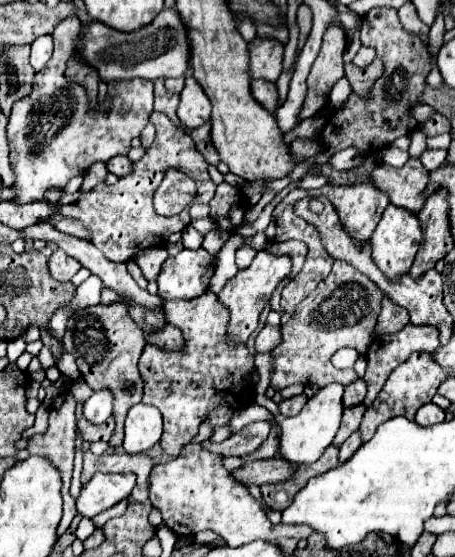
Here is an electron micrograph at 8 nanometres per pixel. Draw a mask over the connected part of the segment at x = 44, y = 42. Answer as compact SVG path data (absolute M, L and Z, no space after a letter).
M50 34L38 36L32 42L32 54L30 54L30 64L34 66L34 70L38 72L40 68L44 68L44 64L50 60L52 56L52 48L54 48L54 40Z

